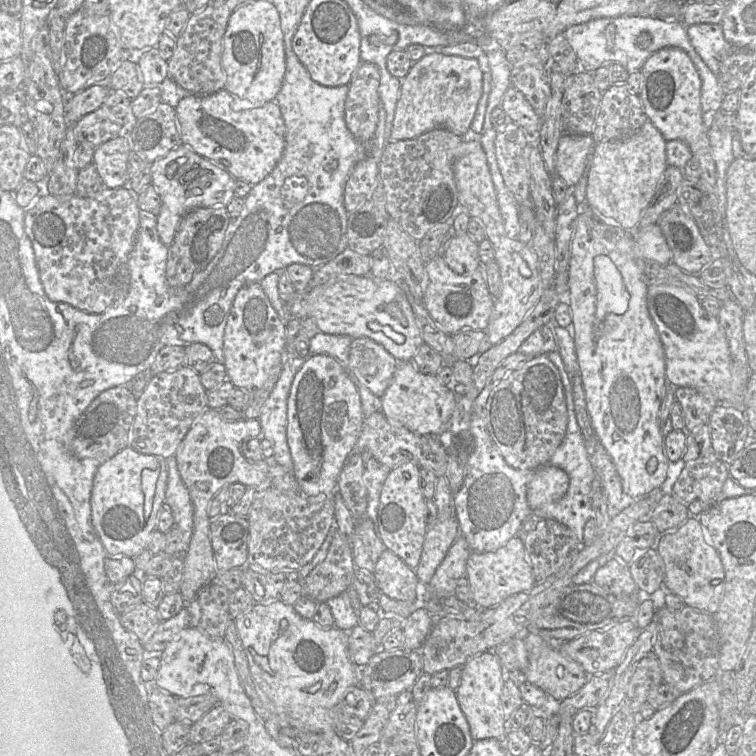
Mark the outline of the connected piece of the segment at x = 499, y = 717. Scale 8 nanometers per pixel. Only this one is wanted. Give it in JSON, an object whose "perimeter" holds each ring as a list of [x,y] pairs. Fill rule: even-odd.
{"perimeter":[[[486,651],[468,660],[461,673],[456,689],[458,704],[468,722],[474,741],[485,738],[496,739],[506,751],[505,717],[502,710],[501,694],[506,672],[494,651]]]}

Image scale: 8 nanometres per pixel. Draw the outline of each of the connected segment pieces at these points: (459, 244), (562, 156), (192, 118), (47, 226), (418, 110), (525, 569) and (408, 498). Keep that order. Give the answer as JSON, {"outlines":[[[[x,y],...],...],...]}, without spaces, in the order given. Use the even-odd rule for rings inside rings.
{"outlines":[[[[468,233],[452,236],[443,258],[448,267],[459,275],[482,268],[478,256],[478,243]]],[[[564,133],[561,136],[556,152],[555,174],[570,188],[582,177],[594,145],[591,135]]],[[[222,89],[209,95],[188,95],[175,108],[182,144],[225,169],[233,178],[255,185],[264,180],[281,159],[286,127],[278,104],[254,106]]],[[[128,186],[103,187],[91,197],[41,195],[26,209],[25,232],[30,239],[39,276],[50,300],[64,302],[87,313],[100,314],[116,300],[116,274],[126,265],[140,224],[137,194]]],[[[427,51],[419,61],[412,64],[409,73],[402,79],[390,140],[413,139],[437,127],[444,127],[462,137],[467,135],[481,97],[482,83],[483,72],[477,59]]],[[[518,536],[512,537],[494,552],[471,552],[467,559],[465,576],[473,594],[473,603],[480,609],[496,606],[512,595],[530,590],[536,584],[524,542]]],[[[404,462],[390,470],[380,495],[377,522],[380,539],[385,547],[403,560],[408,567],[416,569],[420,562],[426,535],[426,499],[422,492],[420,467],[418,465]],[[404,473],[409,473],[410,477],[406,479]]]]}

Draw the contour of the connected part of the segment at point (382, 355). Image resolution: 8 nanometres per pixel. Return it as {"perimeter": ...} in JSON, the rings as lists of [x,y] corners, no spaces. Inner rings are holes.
{"perimeter":[[[368,337],[353,338],[349,368],[360,384],[381,398],[398,368],[398,361],[379,343]]]}

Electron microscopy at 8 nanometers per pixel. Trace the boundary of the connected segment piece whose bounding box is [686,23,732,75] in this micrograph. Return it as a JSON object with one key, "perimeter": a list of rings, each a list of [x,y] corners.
{"perimeter":[[[699,23],[686,27],[688,38],[695,51],[710,70],[717,75],[721,65],[721,52],[731,49],[720,24]]]}

